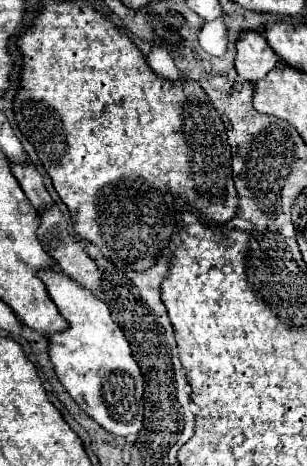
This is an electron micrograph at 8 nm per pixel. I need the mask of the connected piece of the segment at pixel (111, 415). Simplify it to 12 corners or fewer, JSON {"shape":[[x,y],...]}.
{"shape":[[40,269],[68,329],[48,339],[70,397],[108,433],[142,429],[144,379],[102,297]]}

